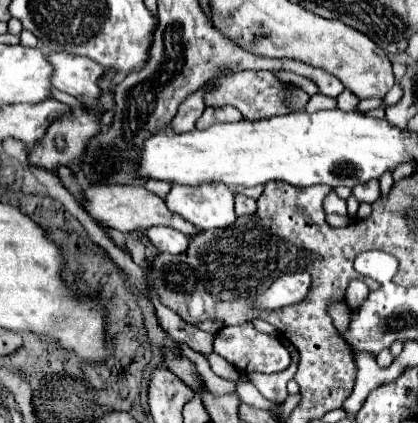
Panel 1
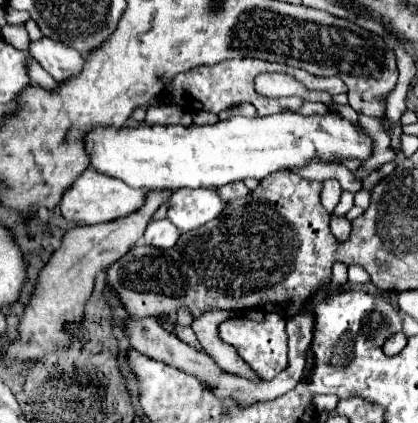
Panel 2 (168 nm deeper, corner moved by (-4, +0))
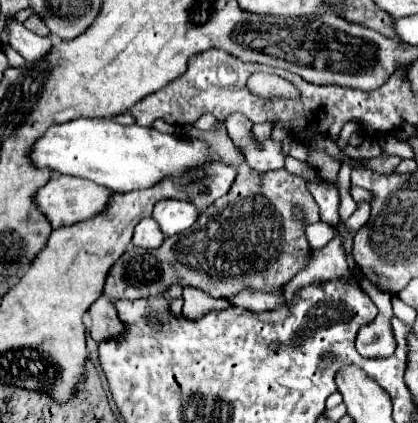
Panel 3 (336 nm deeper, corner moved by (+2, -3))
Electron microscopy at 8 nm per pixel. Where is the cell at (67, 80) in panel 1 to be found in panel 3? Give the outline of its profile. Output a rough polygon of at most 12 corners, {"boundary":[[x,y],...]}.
{"boundary":[[14,16],[6,18],[10,46],[26,60],[40,60],[50,38],[30,32]]}

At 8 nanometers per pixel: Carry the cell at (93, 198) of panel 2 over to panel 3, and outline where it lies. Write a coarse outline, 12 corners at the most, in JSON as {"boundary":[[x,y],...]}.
{"boundary":[[52,176],[34,204],[52,228],[102,212],[112,196],[88,180]]}

